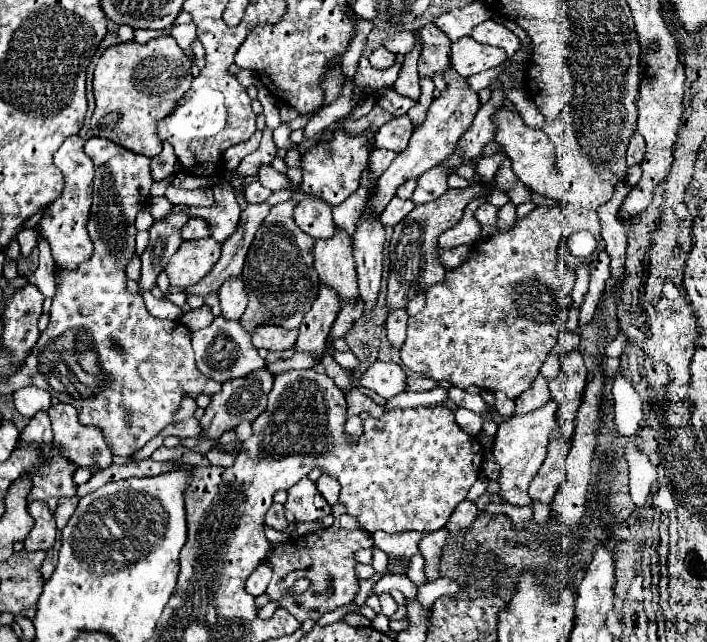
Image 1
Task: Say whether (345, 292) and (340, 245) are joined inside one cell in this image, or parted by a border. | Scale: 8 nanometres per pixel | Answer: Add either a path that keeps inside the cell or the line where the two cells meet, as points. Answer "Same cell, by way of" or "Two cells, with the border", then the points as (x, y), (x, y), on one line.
Same cell, by way of (344, 269)

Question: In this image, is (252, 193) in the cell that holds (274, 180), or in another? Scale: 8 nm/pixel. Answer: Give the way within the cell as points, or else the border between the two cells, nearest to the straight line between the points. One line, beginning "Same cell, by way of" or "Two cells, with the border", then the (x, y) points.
Two cells, with the border (259, 180), (264, 187), (270, 189), (270, 191), (273, 192)

